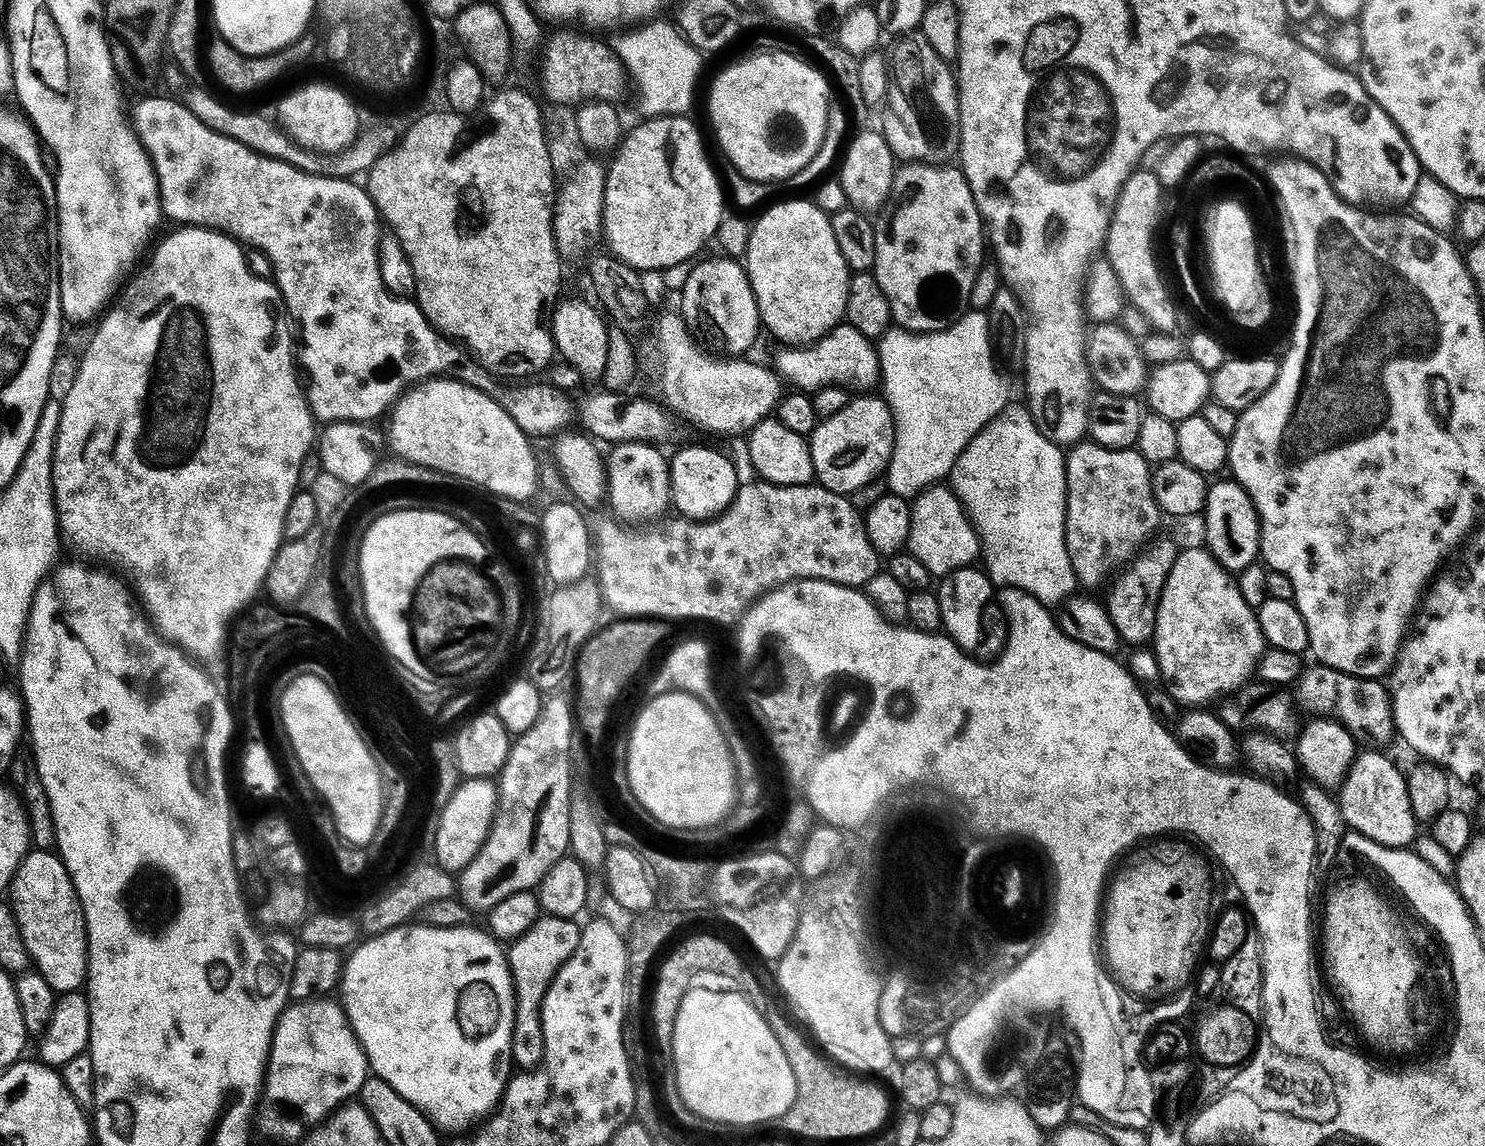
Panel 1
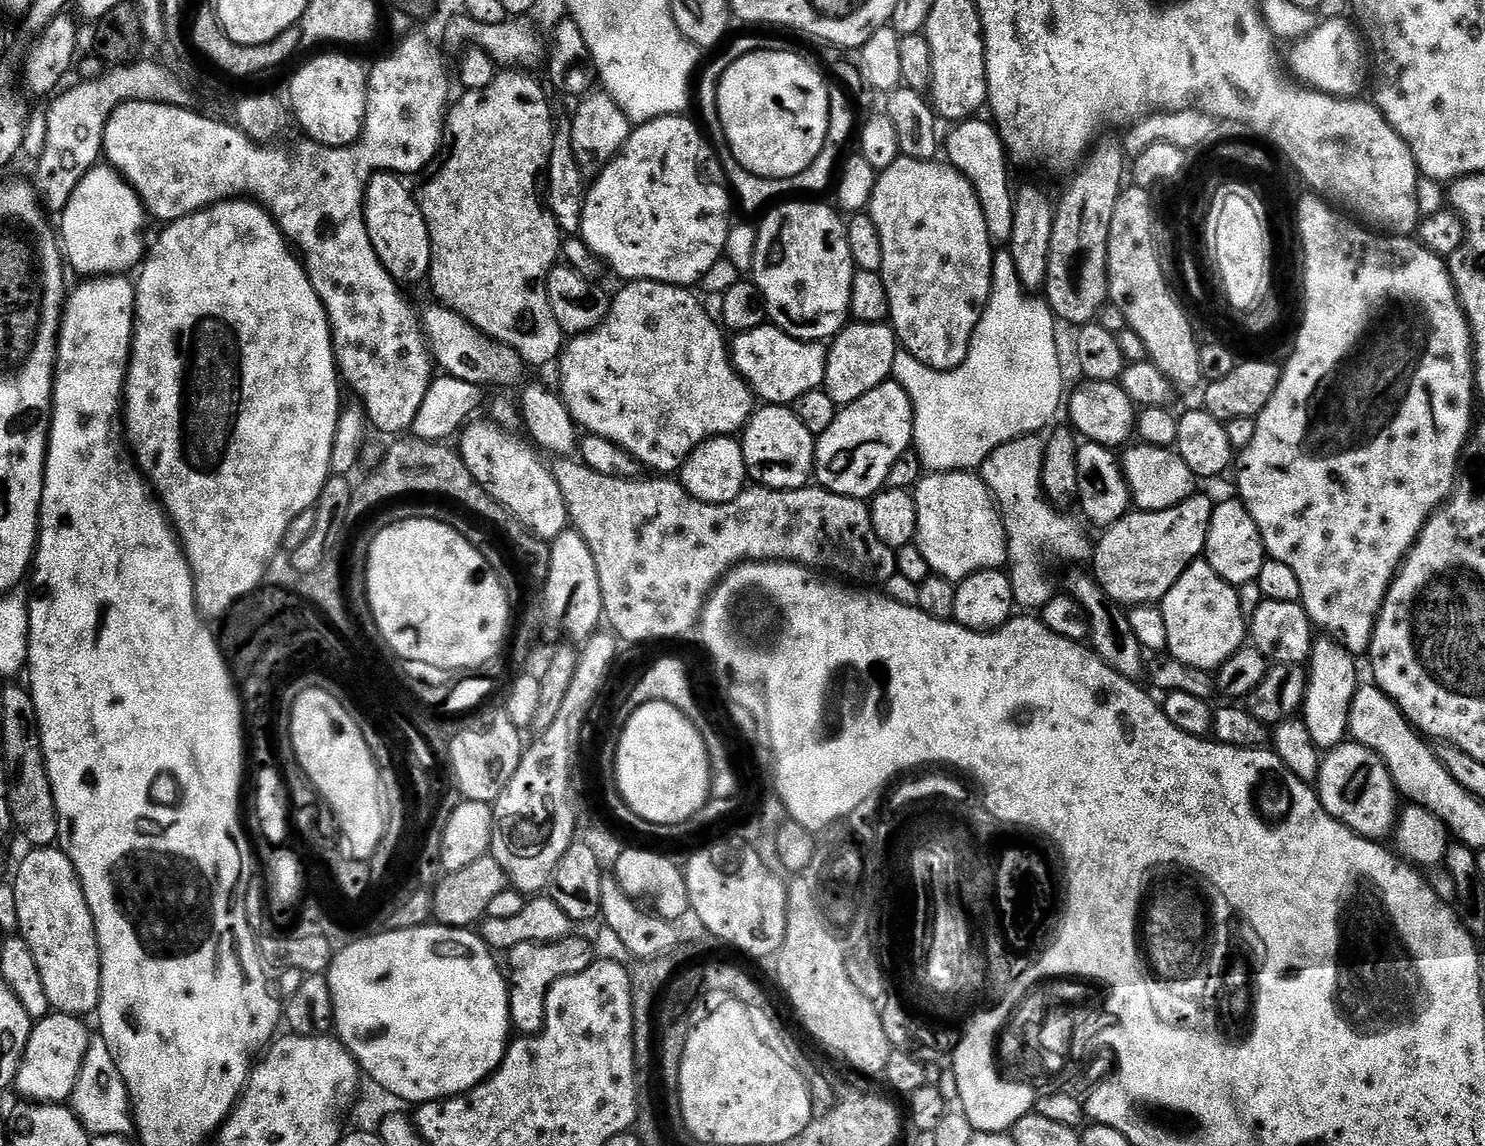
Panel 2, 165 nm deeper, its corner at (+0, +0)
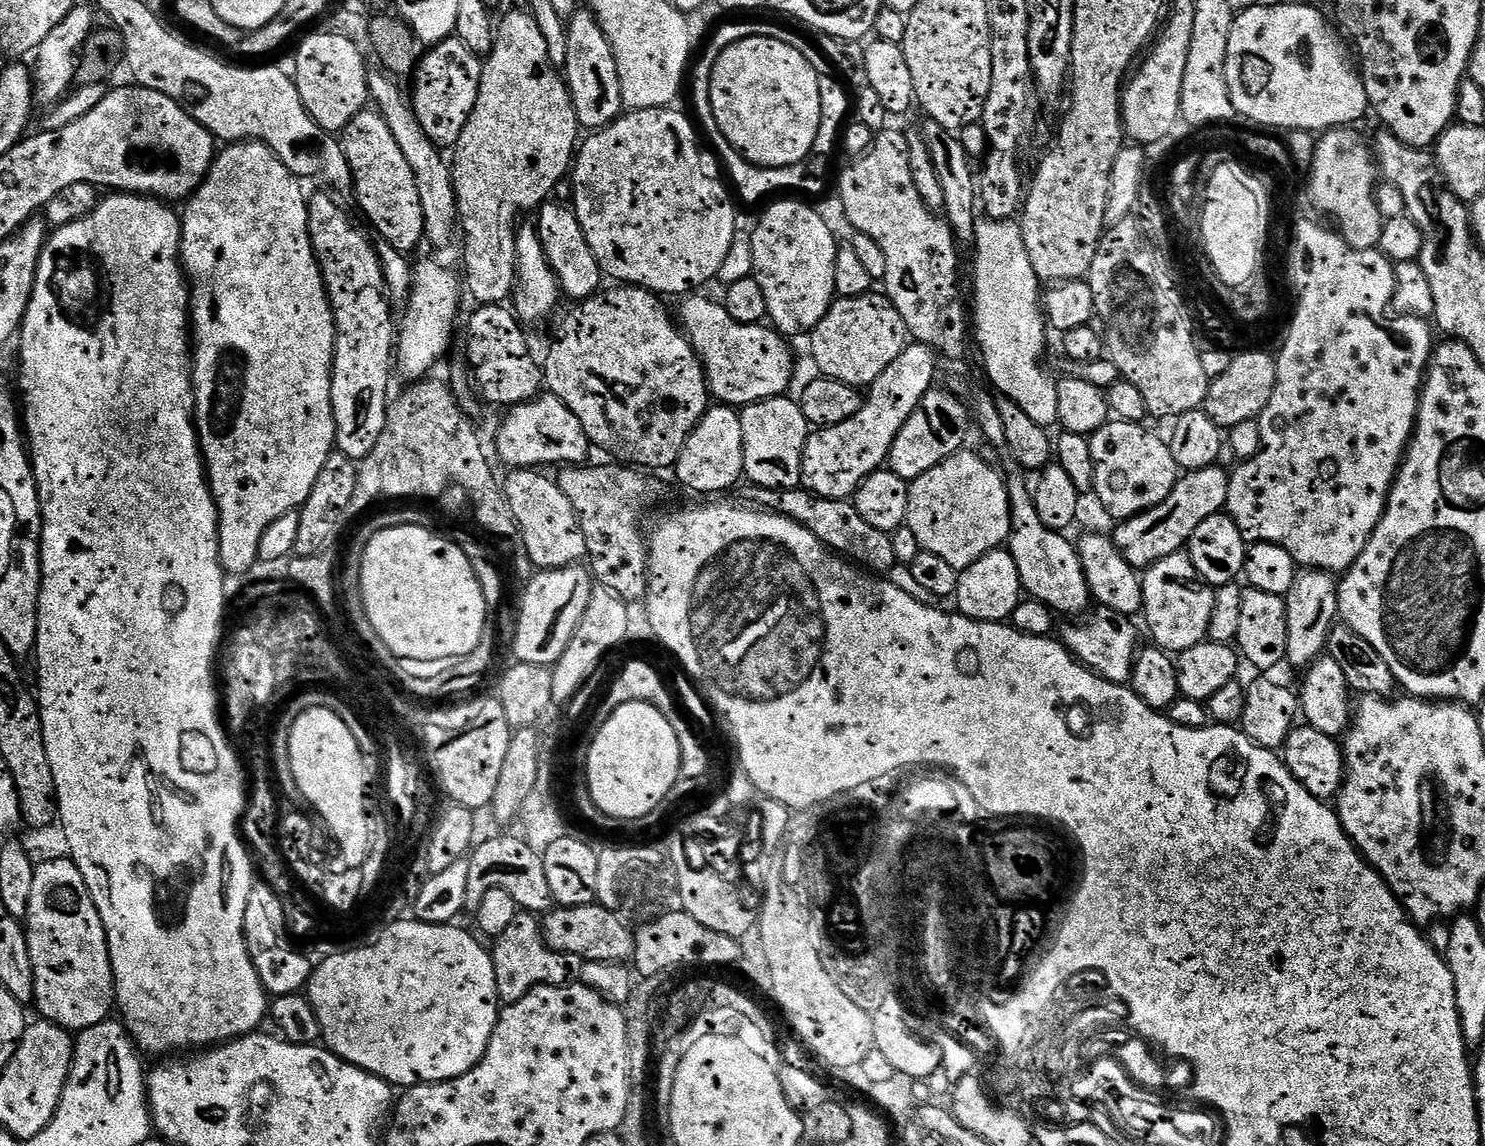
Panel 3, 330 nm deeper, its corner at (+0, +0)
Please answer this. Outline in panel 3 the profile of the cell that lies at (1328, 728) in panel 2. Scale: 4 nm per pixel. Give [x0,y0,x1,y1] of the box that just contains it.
[1284,569,1339,670]

